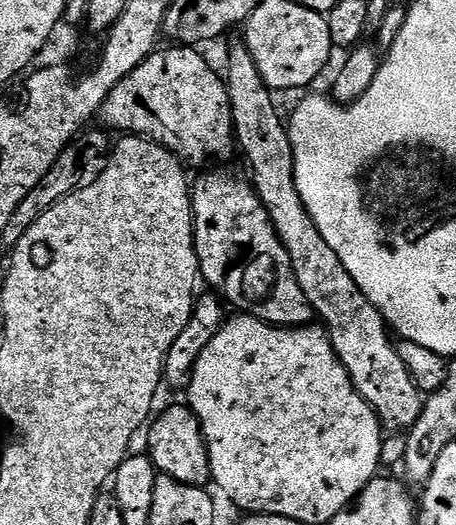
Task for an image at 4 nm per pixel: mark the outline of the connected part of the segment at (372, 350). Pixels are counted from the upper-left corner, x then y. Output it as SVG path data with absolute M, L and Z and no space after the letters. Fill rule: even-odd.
M237 42L237 45L230 50L229 61L226 62L225 68L223 67L223 79L226 88L229 89L236 147L240 151L241 148L245 151L245 160L253 171L253 176L251 175L253 189L263 202L275 226L277 237L287 250L287 258L291 258L291 266L295 270L299 290L307 294L309 307L313 309L316 319L329 333L329 341L339 362L343 362L355 390L359 390L359 394L363 394L371 410L375 410L382 429L389 434L408 433L409 429L415 426L415 422L419 422L421 412L425 408L426 397L419 390L415 378L411 378L411 370L403 366L403 358L397 353L397 344L391 335L389 325L381 317L380 310L365 297L363 290L359 290L359 286L355 286L355 278L347 274L347 266L343 266L343 262L339 262L339 254L335 254L335 250L327 246L327 238L319 234L319 226L315 226L307 206L303 206L303 198L299 198L299 186L295 186L295 158L289 129L283 123L283 116L281 120L280 114L277 113L277 104L273 101L274 93L263 82L263 74L259 74L259 66L255 66L255 58L244 43Z

